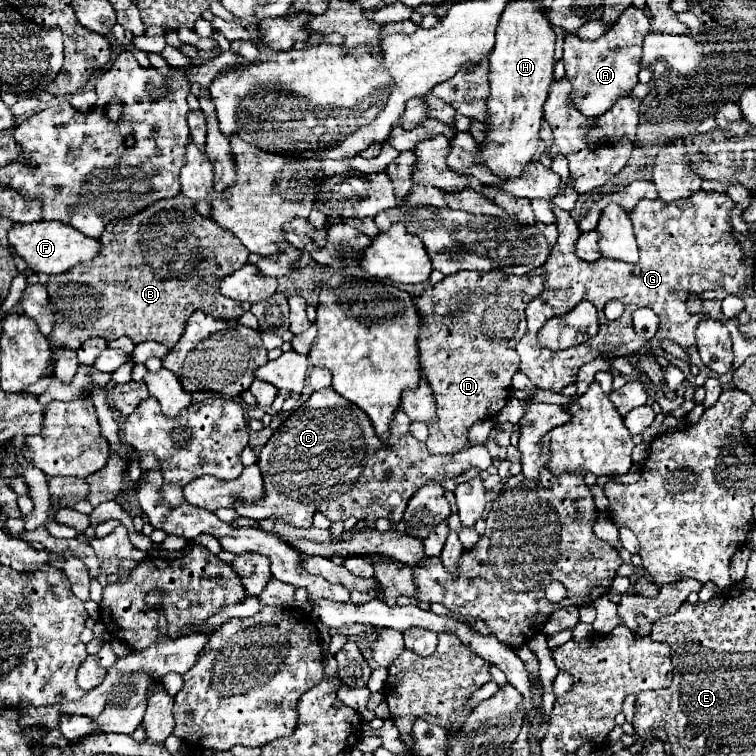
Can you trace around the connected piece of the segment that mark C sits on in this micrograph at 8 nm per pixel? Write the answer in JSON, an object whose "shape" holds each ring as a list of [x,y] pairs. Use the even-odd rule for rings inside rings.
{"shape":[[[332,388],[316,390],[282,422],[258,456],[266,498],[256,504],[236,502],[234,510],[238,516],[254,520],[280,518],[296,528],[310,528],[316,512],[322,512],[332,522],[344,522],[348,518],[376,522],[378,518],[388,518],[397,523],[403,518],[412,494],[426,480],[441,483],[456,478],[470,466],[478,470],[492,466],[492,456],[486,446],[464,448],[456,456],[434,456],[426,450],[424,442],[418,442],[408,432],[408,426],[408,416],[398,410],[390,438],[380,440],[360,408],[352,406]],[[368,494],[380,496],[368,502]]]}

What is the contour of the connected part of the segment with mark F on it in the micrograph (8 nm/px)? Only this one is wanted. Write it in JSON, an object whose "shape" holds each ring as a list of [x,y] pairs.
{"shape":[[[40,220],[32,224],[14,224],[14,228],[8,232],[8,240],[14,246],[14,252],[20,254],[30,264],[30,268],[46,274],[60,274],[78,264],[86,264],[92,260],[92,256],[96,256],[96,252],[100,252],[100,240],[88,238],[62,222]]]}

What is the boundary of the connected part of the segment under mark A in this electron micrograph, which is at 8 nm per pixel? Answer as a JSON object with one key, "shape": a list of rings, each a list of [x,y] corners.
{"shape":[[[630,6],[626,8],[612,30],[608,30],[598,40],[584,40],[576,34],[564,36],[564,64],[566,78],[572,84],[572,102],[584,116],[602,116],[620,96],[632,92],[638,84],[642,40],[650,34],[650,20],[642,10]]]}

